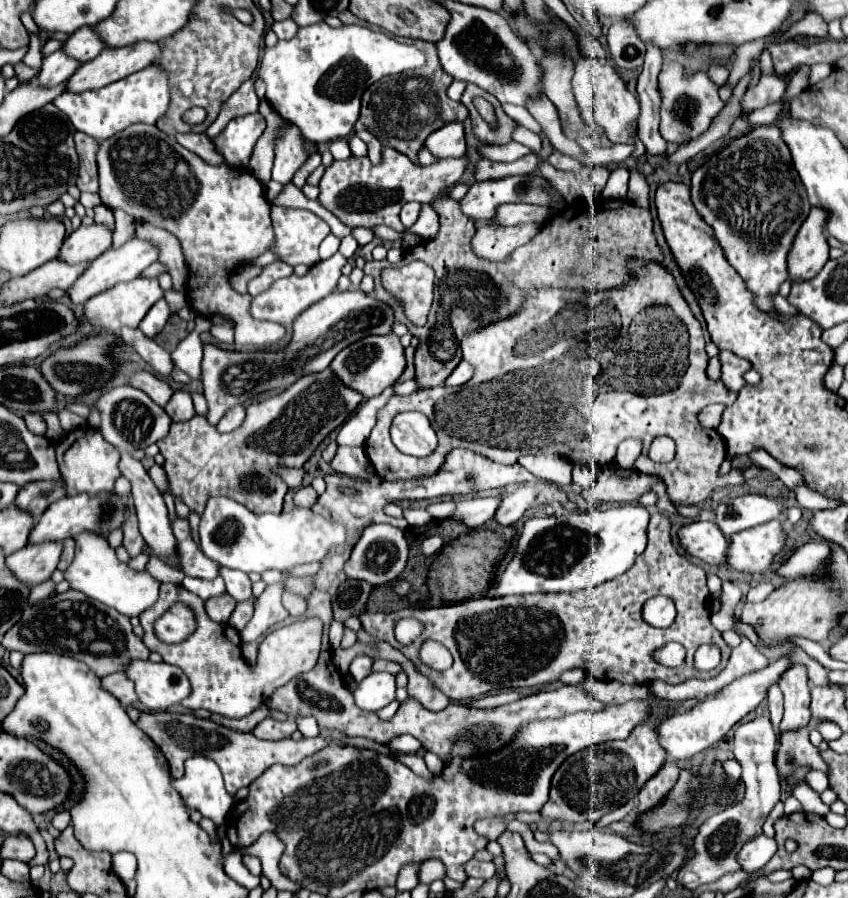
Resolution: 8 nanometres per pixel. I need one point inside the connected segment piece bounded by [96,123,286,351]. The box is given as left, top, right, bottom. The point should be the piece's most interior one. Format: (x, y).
(220, 214)

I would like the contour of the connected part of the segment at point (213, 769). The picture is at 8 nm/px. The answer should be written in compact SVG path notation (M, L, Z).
M190 757L186 775L172 779L172 787L182 797L186 809L200 811L202 817L212 819L216 825L224 823L234 807L234 799L226 795L218 765L206 757Z

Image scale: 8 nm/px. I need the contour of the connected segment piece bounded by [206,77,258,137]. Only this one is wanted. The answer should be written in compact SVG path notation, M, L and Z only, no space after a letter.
M250 77L242 83L242 87L234 95L230 95L230 99L222 105L216 121L206 129L208 137L216 137L216 133L220 133L220 129L224 129L228 121L258 111L258 95L254 91L254 83L256 83L256 77Z

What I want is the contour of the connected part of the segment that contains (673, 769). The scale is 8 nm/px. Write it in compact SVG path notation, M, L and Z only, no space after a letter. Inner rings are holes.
M666 761L664 767L646 781L646 785L640 791L640 805L634 809L634 813L642 813L642 809L652 809L652 805L656 805L656 801L660 801L660 797L664 797L664 793L668 793L668 789L676 783L676 777L680 773L680 767L672 761Z

